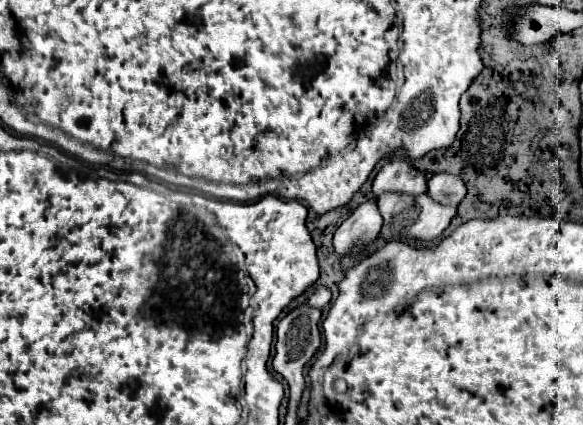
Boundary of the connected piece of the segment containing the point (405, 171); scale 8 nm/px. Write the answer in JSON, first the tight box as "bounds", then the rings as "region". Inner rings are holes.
{"bounds":[373,155,427,199],"region":[[[391,155],[389,161],[381,167],[373,181],[373,195],[375,199],[383,191],[401,191],[411,195],[421,195],[427,189],[425,173],[417,171],[405,155]]]}

